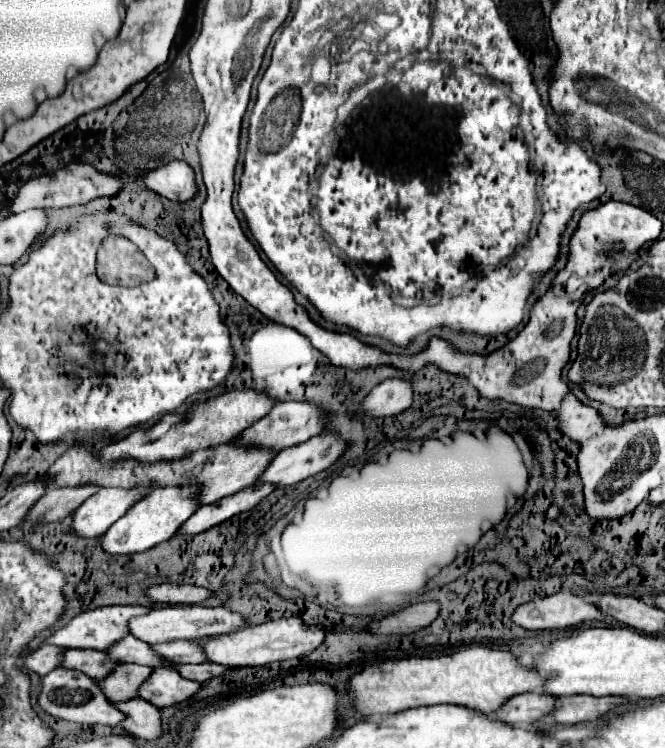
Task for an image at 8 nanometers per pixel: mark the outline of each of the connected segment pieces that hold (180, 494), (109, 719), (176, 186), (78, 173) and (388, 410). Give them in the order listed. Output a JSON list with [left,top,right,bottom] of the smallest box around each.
[[102,487,200,555],[38,667,126,727],[142,161,198,203],[8,165,122,213],[364,379,412,417]]

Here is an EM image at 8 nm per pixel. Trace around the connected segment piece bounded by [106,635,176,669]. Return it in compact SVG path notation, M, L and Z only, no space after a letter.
M128 635L126 639L122 639L120 643L112 645L110 649L106 649L106 653L120 663L140 663L140 665L148 665L148 667L168 667L174 669L176 663L160 663L160 659L156 659L156 651L152 651L152 647L140 639L136 639L134 635Z

